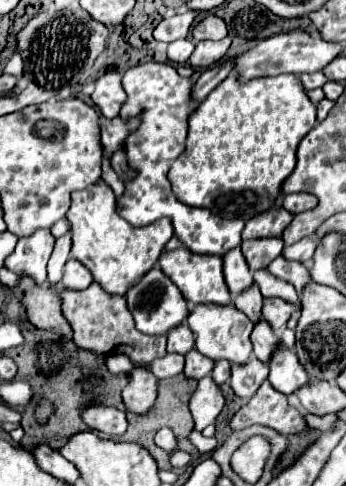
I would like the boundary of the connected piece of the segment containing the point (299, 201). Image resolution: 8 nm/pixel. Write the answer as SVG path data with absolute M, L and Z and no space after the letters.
M308 192L286 194L286 196L284 196L284 202L282 202L282 206L284 206L288 212L292 212L294 216L300 214L300 212L312 210L316 204L318 204L318 200L316 200L312 194L308 194Z

